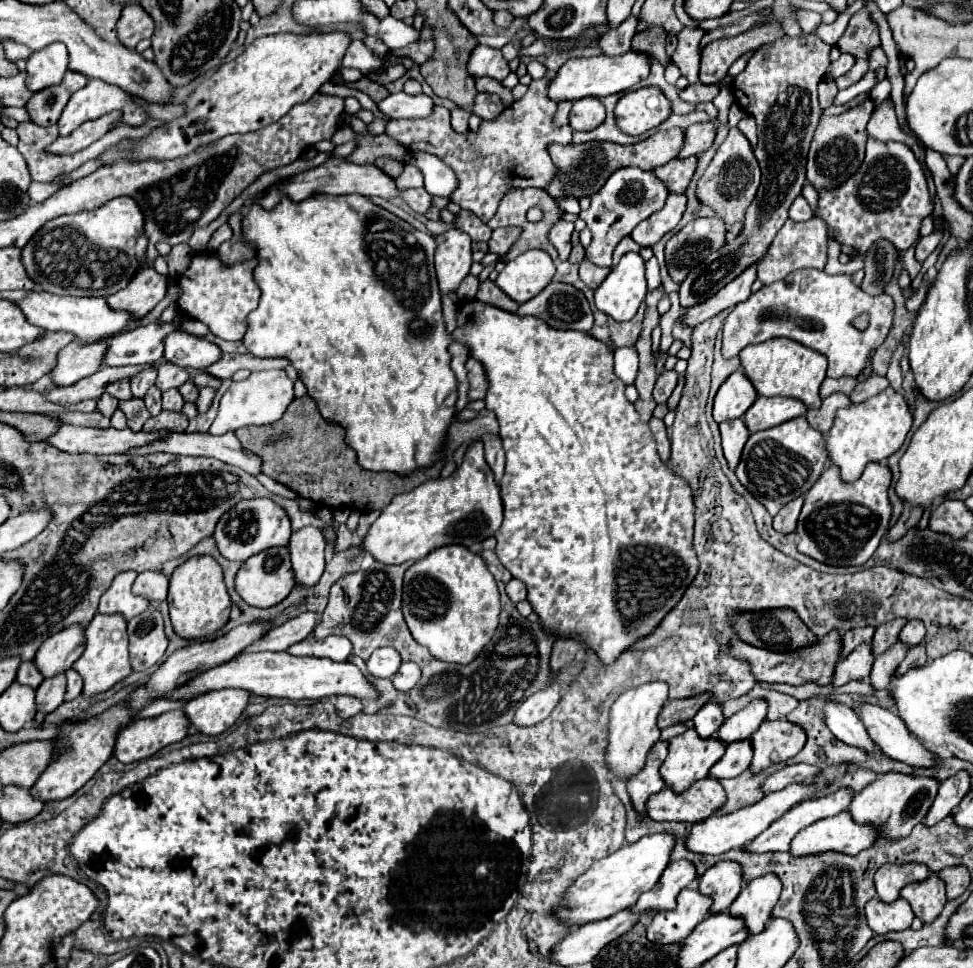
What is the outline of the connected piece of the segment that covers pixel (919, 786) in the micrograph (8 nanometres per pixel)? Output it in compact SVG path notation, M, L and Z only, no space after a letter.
M892 772L876 778L862 792L858 792L848 806L848 812L852 814L852 820L856 824L876 826L880 832L878 834L880 840L900 840L906 838L912 832L912 828L926 818L926 812L932 806L936 792L938 792L938 782L934 778L906 776Z

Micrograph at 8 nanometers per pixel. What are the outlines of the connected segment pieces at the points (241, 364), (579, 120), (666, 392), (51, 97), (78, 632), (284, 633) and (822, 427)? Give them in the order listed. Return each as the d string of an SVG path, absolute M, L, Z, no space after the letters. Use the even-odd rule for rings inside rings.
M222 354L218 362L206 368L208 374L214 378L226 380L230 378L236 370L246 368L246 370L270 370L270 368L286 368L290 362L284 358L258 358L252 354Z
M598 98L576 100L570 114L570 126L574 130L594 130L606 118L606 108Z
M674 370L662 372L658 376L658 380L656 380L656 386L654 386L654 400L656 400L656 404L664 404L670 398L672 390L676 388L676 384L678 384L678 374Z
M68 70L66 76L64 76L64 82L60 86L40 90L40 94L34 94L30 98L30 102L26 104L30 120L38 126L56 124L64 106L66 106L66 102L68 102L68 98L76 90L80 90L86 82L88 82L88 78L84 78L82 74L76 74L76 72Z
M84 624L68 626L40 646L36 652L36 666L44 678L52 678L54 674L62 674L82 656L84 652Z
M304 612L304 614L284 622L282 626L272 628L264 638L260 638L260 642L254 642L244 652L252 652L252 650L258 650L258 652L262 652L262 650L270 650L270 652L286 650L288 646L308 638L314 632L316 624L318 624L318 614L316 612Z
M832 394L832 396L828 396L828 398L824 398L822 400L822 406L820 408L814 408L814 410L808 410L806 412L806 420L808 420L808 424L814 428L814 430L818 430L818 432L828 432L830 428L832 428L832 418L834 418L834 414L836 414L836 410L840 408L840 406L850 406L852 402L850 402L850 398L846 396L846 394Z

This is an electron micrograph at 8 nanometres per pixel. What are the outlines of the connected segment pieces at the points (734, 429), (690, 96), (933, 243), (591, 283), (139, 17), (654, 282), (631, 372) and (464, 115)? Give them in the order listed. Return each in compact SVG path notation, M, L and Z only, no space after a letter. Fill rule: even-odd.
M736 418L736 420L728 420L728 422L722 422L720 424L720 432L722 432L722 448L724 448L724 456L728 460L728 466L730 470L734 470L738 466L738 460L740 460L740 454L742 454L742 448L750 436L746 424Z
M690 84L684 90L680 90L680 98L684 102L700 104L700 102L710 102L718 94L718 86L706 86L706 84Z
M942 230L932 232L932 234L926 236L926 238L920 238L920 242L916 244L916 260L918 260L918 262L924 262L924 260L934 252L934 248L936 248L938 242L940 242L940 238L942 238Z
M584 260L580 264L580 280L592 290L596 290L600 286L600 282L608 276L608 272L610 272L610 268L600 268L588 260Z
M140 4L134 6L124 6L120 20L116 24L116 32L118 32L118 40L126 46L126 48L136 48L136 44L144 38L150 38L154 32L154 22L152 18L144 12L144 8Z
M656 258L646 262L646 282L648 282L648 292L660 286L660 268L658 268Z
M634 346L614 350L614 372L622 382L634 384L638 374L638 352Z
M462 109L451 111L451 125L456 132L466 132L469 129L469 118L471 113Z

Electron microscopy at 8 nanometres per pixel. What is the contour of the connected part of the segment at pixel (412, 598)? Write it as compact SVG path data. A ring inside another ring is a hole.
M446 546L428 554L428 558L412 564L404 576L404 596L402 596L402 612L406 624L412 632L412 638L426 646L436 660L454 662L454 664L470 664L478 654L486 648L498 628L500 616L500 594L494 582L494 576L488 572L484 560L464 546Z

